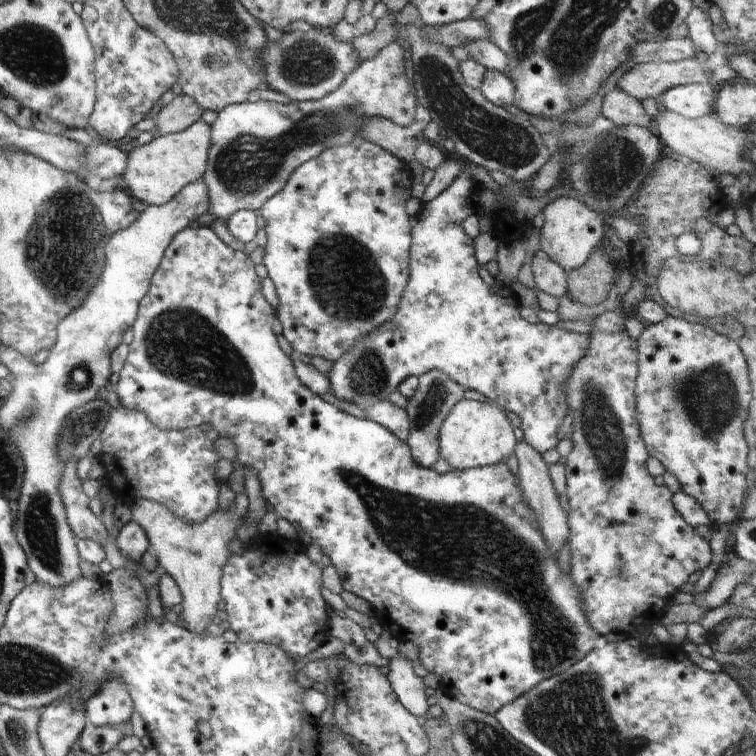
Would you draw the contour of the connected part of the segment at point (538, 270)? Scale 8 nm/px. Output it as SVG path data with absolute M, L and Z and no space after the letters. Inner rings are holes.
M541 249L530 261L534 272L535 289L560 299L567 293L567 273L554 263Z

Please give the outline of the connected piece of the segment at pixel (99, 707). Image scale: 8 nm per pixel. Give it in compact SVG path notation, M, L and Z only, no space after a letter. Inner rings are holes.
M116 677L85 702L88 722L103 727L124 725L135 706L129 688Z

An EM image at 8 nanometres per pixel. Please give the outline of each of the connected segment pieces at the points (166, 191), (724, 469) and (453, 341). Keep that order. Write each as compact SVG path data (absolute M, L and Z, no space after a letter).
M196 121L186 130L179 133L156 135L148 144L138 145L128 155L129 161L127 169L123 174L123 180L127 184L126 191L131 196L141 200L147 205L163 205L176 196L190 183L198 182L203 178L207 167L207 154L211 143L211 126L204 121Z
M667 316L662 322L648 325L637 339L638 344L638 377L635 381L636 394L636 419L639 423L640 435L643 439L648 456L657 458L667 472L676 477L680 483L681 491L688 494L698 502L702 509L709 515L713 524L723 523L732 527L742 519L744 502L746 501L747 474L751 468L748 464L749 447L744 437L744 423L749 419L749 407L753 394L751 393L751 380L749 367L741 349L736 341L715 332L708 326L692 324L682 318Z
M463 169L462 173L442 192L430 201L422 202L422 210L416 215L418 223L411 228L411 248L409 249L409 282L404 290L401 302L398 304L397 312L390 321L373 331L366 339L361 339L355 343L340 359L334 363L331 372L328 375L329 386L333 395L344 402L355 403L360 409L374 407L378 402L387 400L391 393L399 388L399 385L408 379L411 375L420 376L433 369L443 371L448 378L452 378L458 382L466 390L474 390L484 395L488 399L494 401L498 406L513 413L522 421L521 430L524 431L524 441L532 446L540 455L546 451L556 449L559 443L557 429L563 425L563 421L567 416L567 401L563 394L563 385L567 377L570 375L572 368L580 361L582 355L586 351L589 344L589 334L577 334L557 328L556 325L546 326L544 324L529 324L520 316L520 306L512 292L510 286L496 286L485 284L479 276L479 265L476 261L474 242L469 238L463 230L462 224L468 216L475 215L480 212L477 203L477 191L479 183L473 178L470 169Z

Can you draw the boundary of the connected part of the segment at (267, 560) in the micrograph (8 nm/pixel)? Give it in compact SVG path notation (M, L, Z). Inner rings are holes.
M277 531L272 534L258 532L248 543L247 549L244 551L244 554L237 555L232 553L228 557L221 576L221 598L222 600L224 600L224 604L226 604L225 611L228 615L227 620L230 623L230 629L232 629L238 635L238 638L244 642L276 643L278 646L284 647L292 655L292 658L295 658L295 660L306 656L307 654L310 654L310 652L316 650L318 646L322 646L322 644L332 639L328 626L328 605L325 602L324 598L322 598L321 596L321 564L314 564L309 560L305 553L300 552L298 546L299 542L300 541L294 542L290 539L283 538Z

